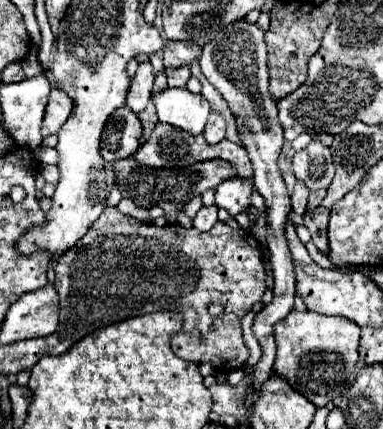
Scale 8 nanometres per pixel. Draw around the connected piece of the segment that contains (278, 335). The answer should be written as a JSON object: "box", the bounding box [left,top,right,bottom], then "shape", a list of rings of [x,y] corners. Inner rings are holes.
{"box":[273,310,359,408],"shape":[[[291,310],[275,324],[273,336],[277,342],[273,370],[317,408],[331,402],[349,384],[359,358],[359,328],[355,322],[341,316],[323,316],[311,310]]]}

